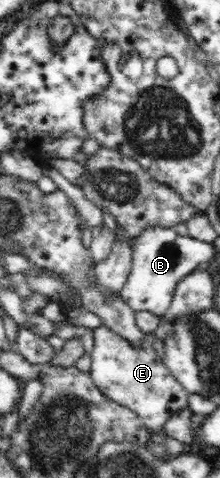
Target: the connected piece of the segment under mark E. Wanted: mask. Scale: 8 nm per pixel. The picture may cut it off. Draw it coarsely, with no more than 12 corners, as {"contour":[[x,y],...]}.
{"contour":[[94,328],[90,377],[151,433],[187,407],[189,391],[155,351]]}

